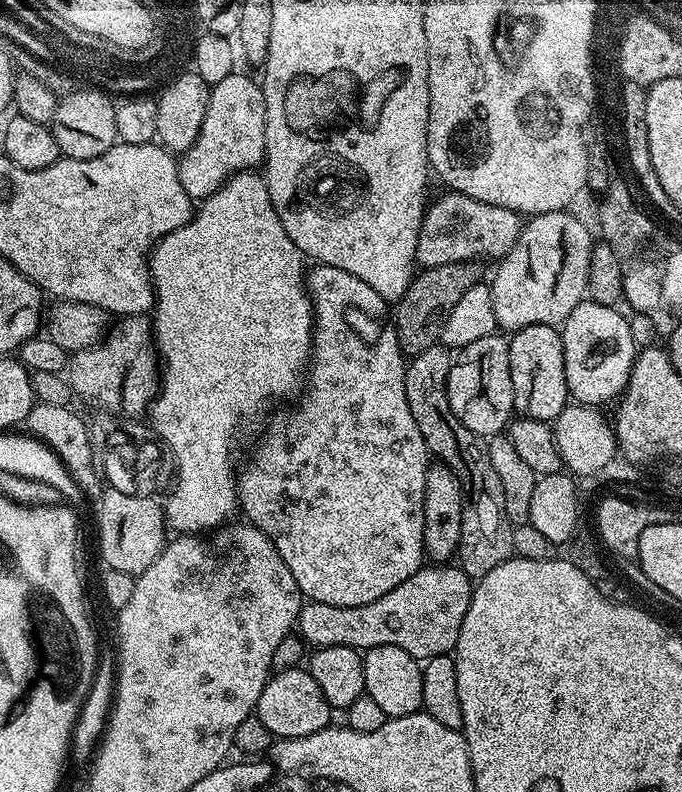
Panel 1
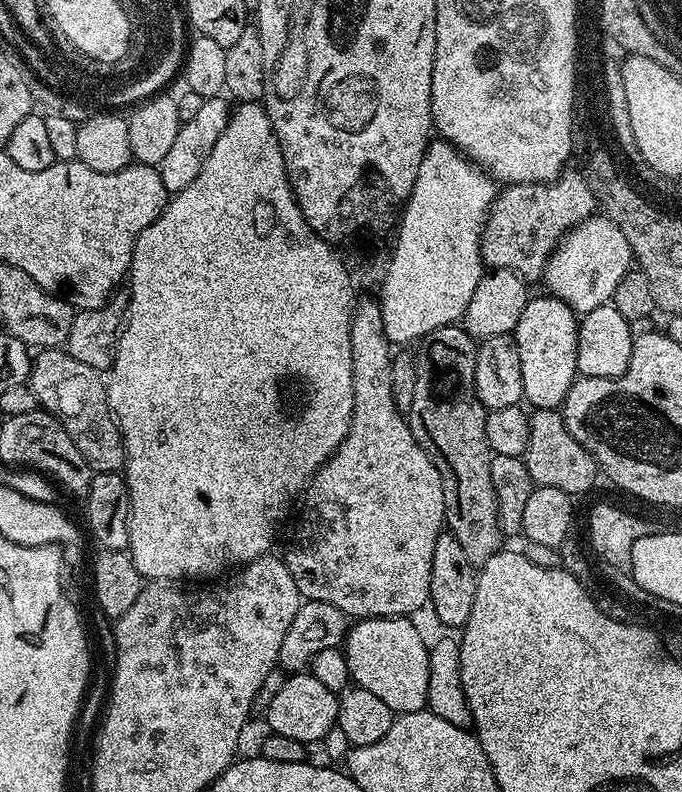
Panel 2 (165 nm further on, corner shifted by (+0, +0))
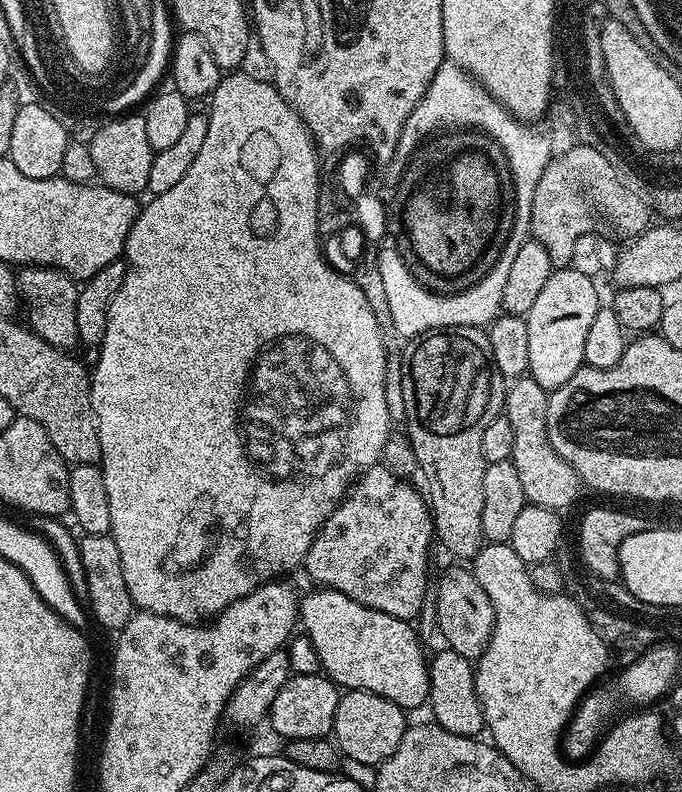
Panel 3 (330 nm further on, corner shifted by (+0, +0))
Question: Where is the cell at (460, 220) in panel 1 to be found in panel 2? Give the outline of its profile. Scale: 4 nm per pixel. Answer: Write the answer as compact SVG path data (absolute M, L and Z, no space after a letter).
M565 170L554 180L546 184L510 184L497 195L496 201L488 212L488 219L484 221L484 231L480 233L480 256L489 269L505 268L523 276L525 281L539 281L544 274L544 267L556 245L560 243L572 228L587 220L597 211L594 197L590 194L588 179L583 171L571 172Z

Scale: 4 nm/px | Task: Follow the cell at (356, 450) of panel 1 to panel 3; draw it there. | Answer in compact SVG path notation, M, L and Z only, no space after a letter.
M377 466L375 468L368 469L355 484L352 485L350 491L345 495L344 499L336 505L336 508L330 514L330 518L324 525L320 527L320 531L316 533L314 542L310 546L310 550L306 554L302 568L303 571L308 571L308 576L313 580L313 585L329 588L330 590L338 590L342 594L346 594L346 598L354 598L354 602L358 602L362 606L367 608L373 608L378 610L382 614L390 614L394 618L399 620L411 621L414 618L421 615L421 608L426 603L426 597L430 592L430 582L428 586L428 547L433 547L434 533L432 531L432 509L429 501L425 499L416 488L411 488L407 479L395 476L389 468L383 466Z

